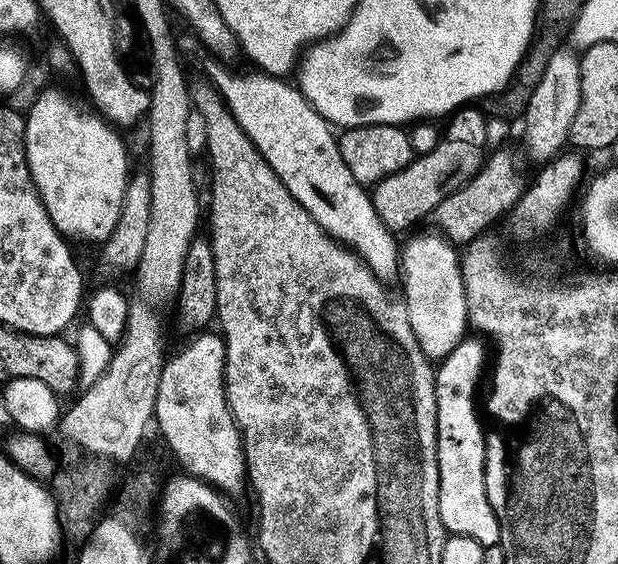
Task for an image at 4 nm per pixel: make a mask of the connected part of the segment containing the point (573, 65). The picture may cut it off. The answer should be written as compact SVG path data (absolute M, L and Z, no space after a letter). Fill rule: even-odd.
M561 46L547 63L543 78L534 87L531 98L526 102L523 113L525 120L525 152L533 160L548 162L569 144L571 122L579 114L581 97L581 61L576 51L568 52ZM562 147L562 148L561 148Z

